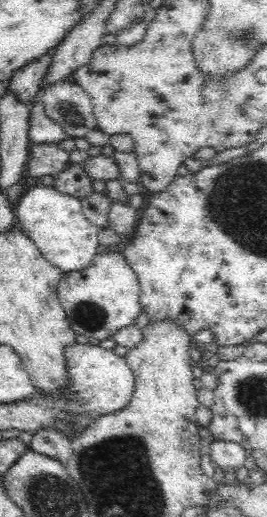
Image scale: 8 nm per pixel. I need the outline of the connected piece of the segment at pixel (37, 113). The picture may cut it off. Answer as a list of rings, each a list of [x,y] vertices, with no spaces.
[[[38,99],[29,105],[28,137],[32,144],[55,143],[68,136],[47,116]]]

